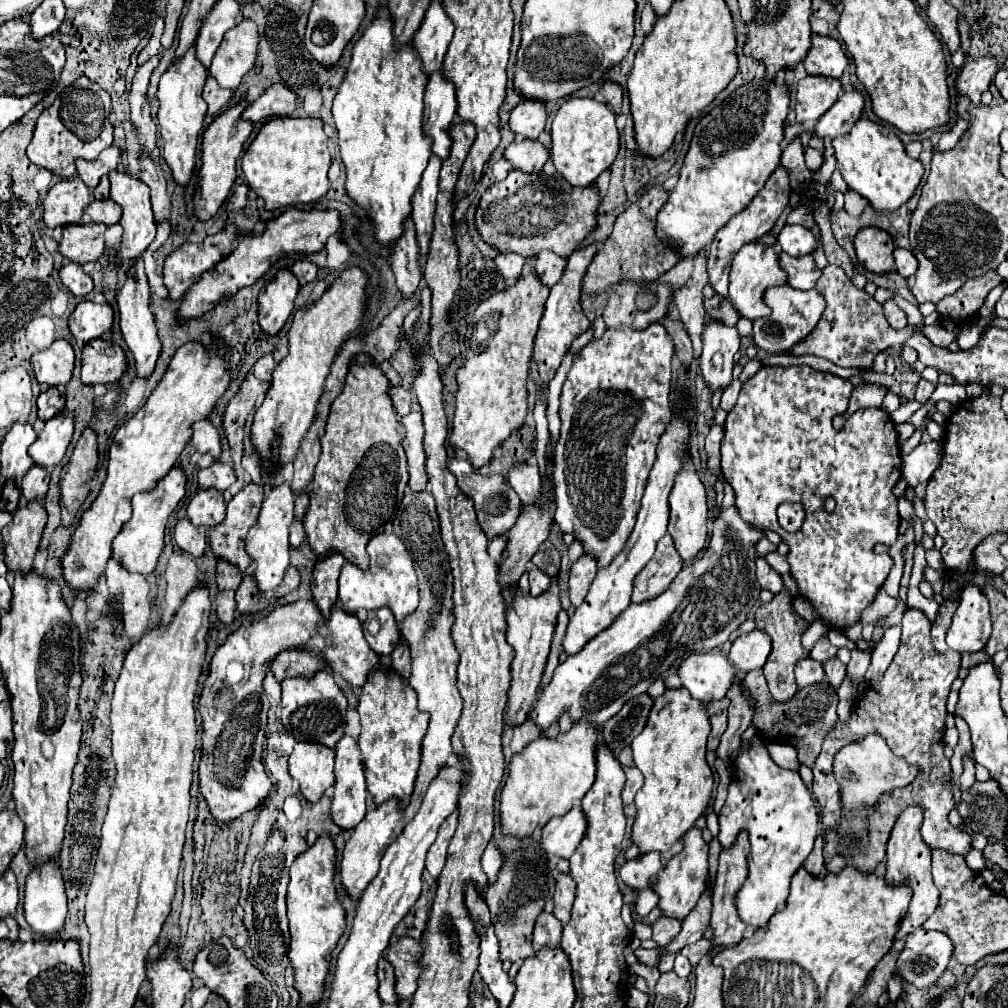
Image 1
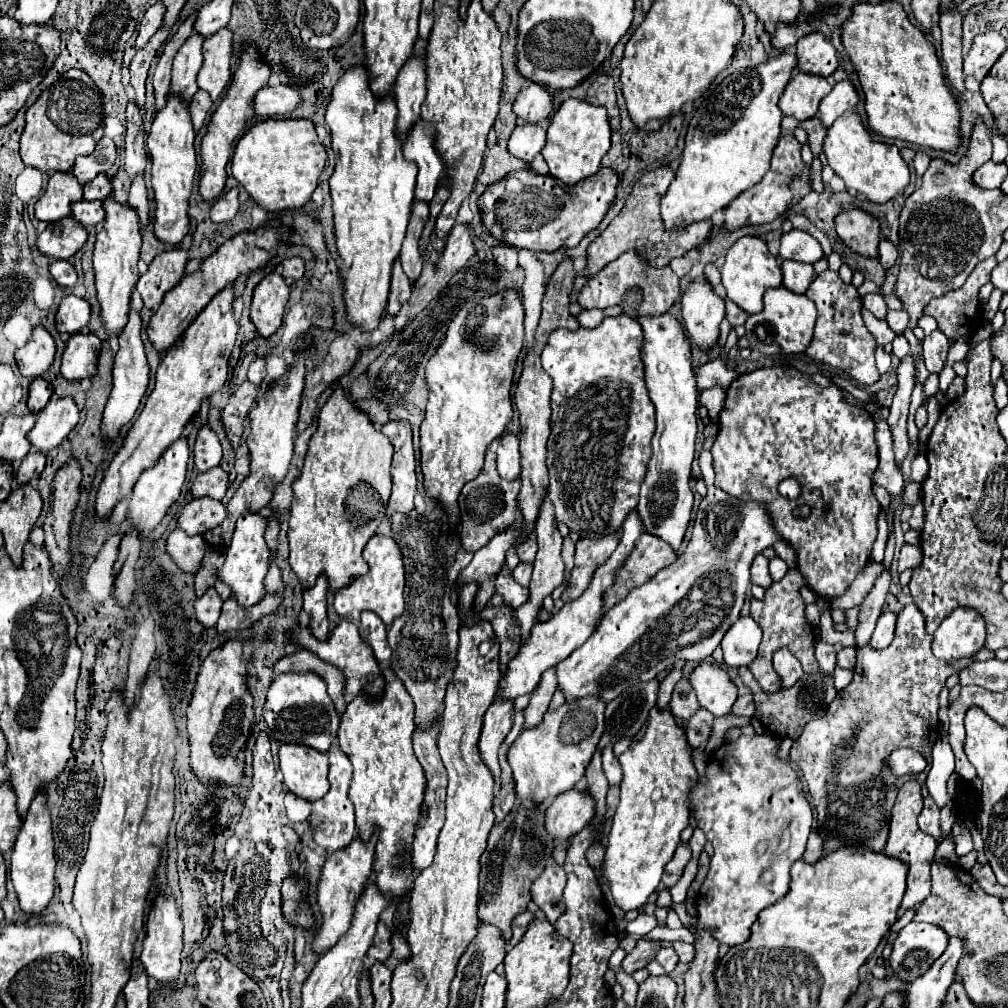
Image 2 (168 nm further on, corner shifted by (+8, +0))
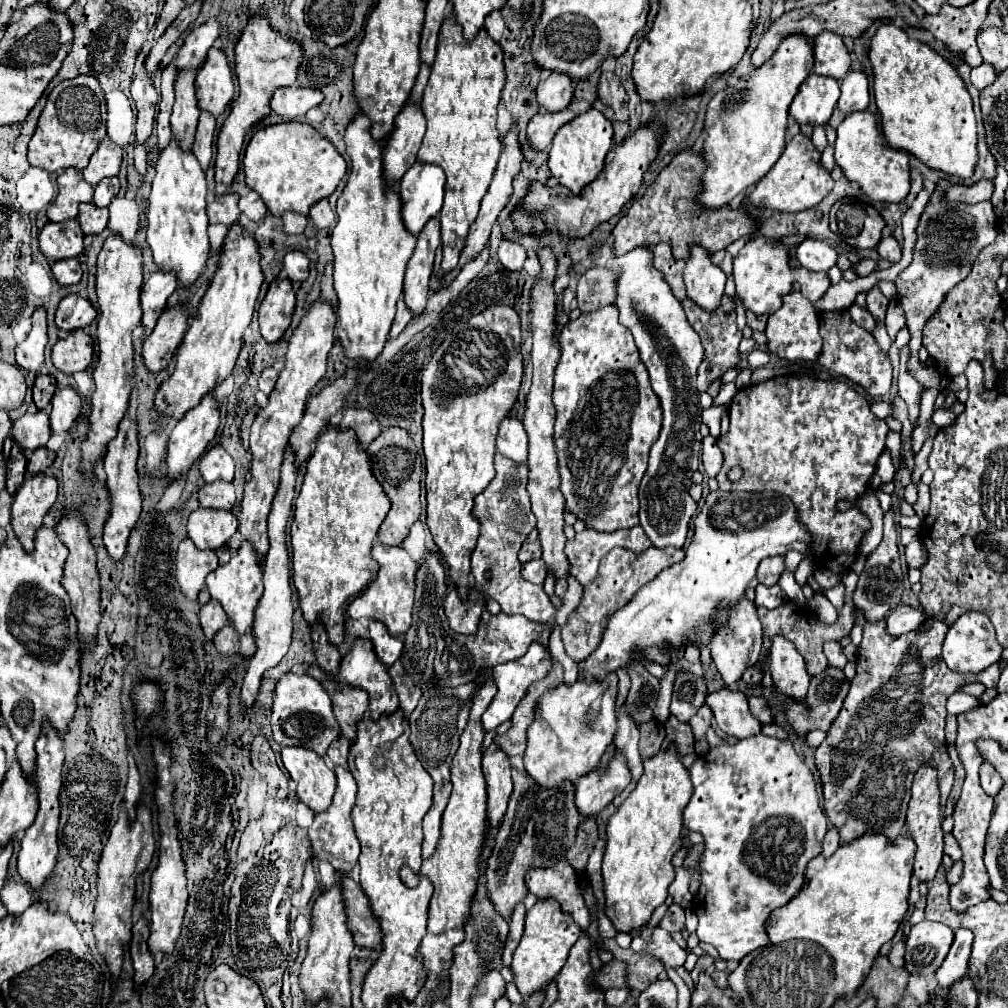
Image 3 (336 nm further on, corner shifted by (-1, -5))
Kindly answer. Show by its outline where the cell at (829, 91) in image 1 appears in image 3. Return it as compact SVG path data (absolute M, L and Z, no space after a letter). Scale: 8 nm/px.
M810 74L790 104L798 124L826 124L840 98L840 84L830 76Z

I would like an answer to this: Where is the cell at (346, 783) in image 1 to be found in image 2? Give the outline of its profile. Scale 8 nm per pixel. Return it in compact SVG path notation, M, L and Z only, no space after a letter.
M331 745L331 749L327 751L327 757L329 757L329 783L331 783L331 789L327 791L325 797L321 797L319 801L313 803L309 823L311 823L313 839L317 841L317 845L321 845L329 853L333 853L333 851L345 847L347 843L351 843L351 839L357 835L357 823L355 823L353 803L349 801L349 781L353 779L353 767L349 765L349 757L345 757L345 753L341 753L339 745Z

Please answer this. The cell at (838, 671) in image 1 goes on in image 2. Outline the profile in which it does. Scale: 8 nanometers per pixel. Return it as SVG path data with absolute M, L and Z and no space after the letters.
M819 641L817 647L815 647L815 657L819 661L819 667L827 675L831 675L833 669L835 669L835 649L833 649L833 645L827 645L827 643L821 643Z

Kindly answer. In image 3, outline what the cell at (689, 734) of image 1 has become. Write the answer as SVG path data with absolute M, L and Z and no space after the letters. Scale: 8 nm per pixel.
M674 746L666 752L658 752L654 758L644 760L644 772L636 784L636 790L622 802L622 806L610 816L606 824L606 852L602 862L602 882L606 896L606 916L614 924L616 932L630 934L650 922L652 912L664 904L668 886L674 880L672 856L682 846L682 810L692 794L690 774L682 766Z

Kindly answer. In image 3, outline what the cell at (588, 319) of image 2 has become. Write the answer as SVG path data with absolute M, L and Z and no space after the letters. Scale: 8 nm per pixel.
M596 240L590 246L590 254L592 266L604 266L618 274L616 308L620 312L620 322L632 332L640 358L650 374L650 384L664 410L662 432L650 450L648 470L640 482L640 526L648 534L652 546L682 548L688 522L696 512L696 502L690 498L688 490L692 486L692 474L698 468L702 446L702 408L696 388L696 370L704 358L704 348L668 282L662 278L662 272L652 266L650 248L638 248L630 250L630 254L616 256L610 240Z

